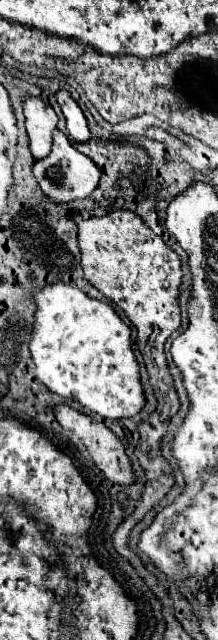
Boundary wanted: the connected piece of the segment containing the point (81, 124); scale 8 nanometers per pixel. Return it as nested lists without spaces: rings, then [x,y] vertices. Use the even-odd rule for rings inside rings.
[[[58,91],[56,99],[58,99],[60,109],[62,109],[64,117],[66,117],[66,127],[68,127],[70,137],[72,137],[76,143],[86,143],[86,141],[90,141],[92,135],[90,135],[86,117],[84,117],[82,109],[78,107],[78,103],[76,103],[66,91]]]

